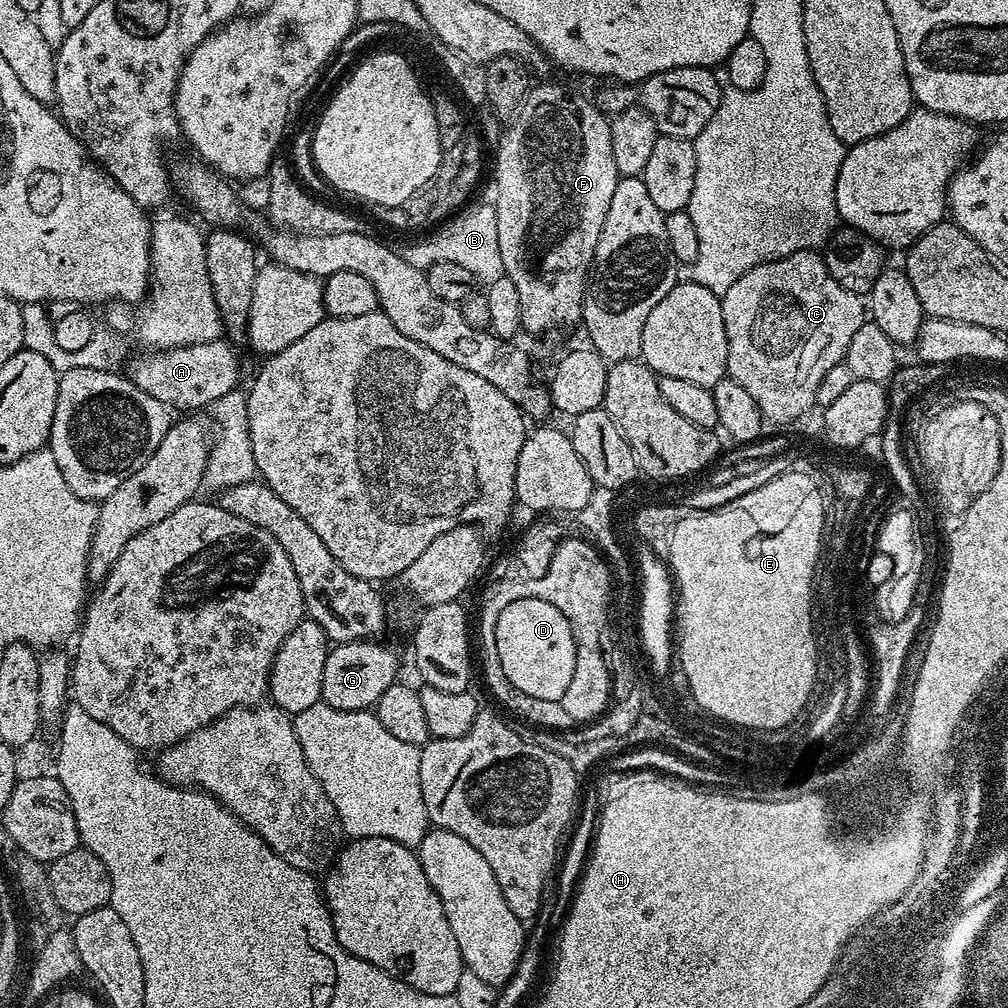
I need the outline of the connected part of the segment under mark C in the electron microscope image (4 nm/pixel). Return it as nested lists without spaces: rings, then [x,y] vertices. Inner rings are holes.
[[[816,250],[795,252],[781,260],[771,260],[765,264],[754,266],[754,270],[742,274],[742,278],[738,278],[734,282],[734,286],[730,286],[730,290],[724,292],[720,305],[722,306],[722,318],[726,322],[726,338],[728,339],[727,375],[734,382],[738,382],[738,386],[742,386],[754,398],[754,402],[758,402],[758,410],[762,410],[765,421],[772,423],[773,420],[776,424],[784,424],[787,420],[796,420],[808,407],[811,409],[815,405],[818,385],[822,382],[822,377],[833,366],[841,364],[846,354],[846,346],[850,346],[855,332],[858,331],[858,326],[862,326],[866,322],[865,301],[861,297],[855,296],[850,290],[838,286],[838,282],[834,282],[834,278],[830,278],[830,270],[826,270],[823,255]]]

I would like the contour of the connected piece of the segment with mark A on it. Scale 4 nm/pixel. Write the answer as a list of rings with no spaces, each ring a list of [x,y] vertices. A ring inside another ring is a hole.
[[[227,339],[211,340],[208,344],[187,344],[181,348],[152,350],[137,364],[126,369],[127,375],[150,398],[158,398],[169,410],[177,408],[180,414],[196,414],[209,409],[211,404],[238,388],[240,384],[240,360],[226,342]]]

